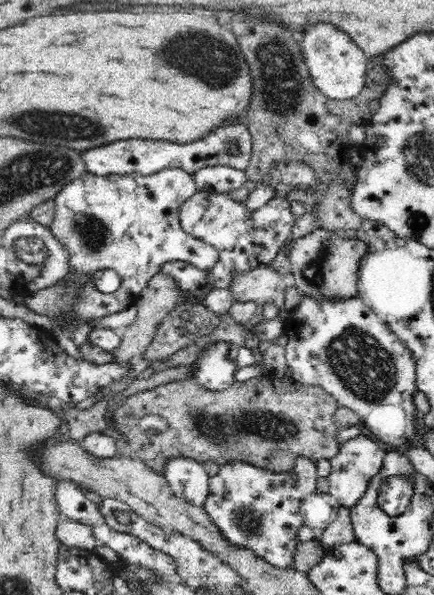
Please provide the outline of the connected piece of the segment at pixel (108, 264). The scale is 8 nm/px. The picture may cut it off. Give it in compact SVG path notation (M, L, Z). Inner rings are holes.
M164 168L150 174L136 171L123 175L86 172L61 188L52 199L54 217L47 227L66 256L66 273L56 285L58 300L62 300L62 305L58 307L55 318L62 331L76 335L82 328L94 329L98 324L101 325L106 316L114 316L126 310L146 289L148 282L158 274L160 266L166 261L182 261L204 273L218 263L218 250L195 240L178 223L180 204L196 192L193 174L180 168ZM102 270L114 270L122 278L121 286L114 293L102 293L97 288L95 273Z

